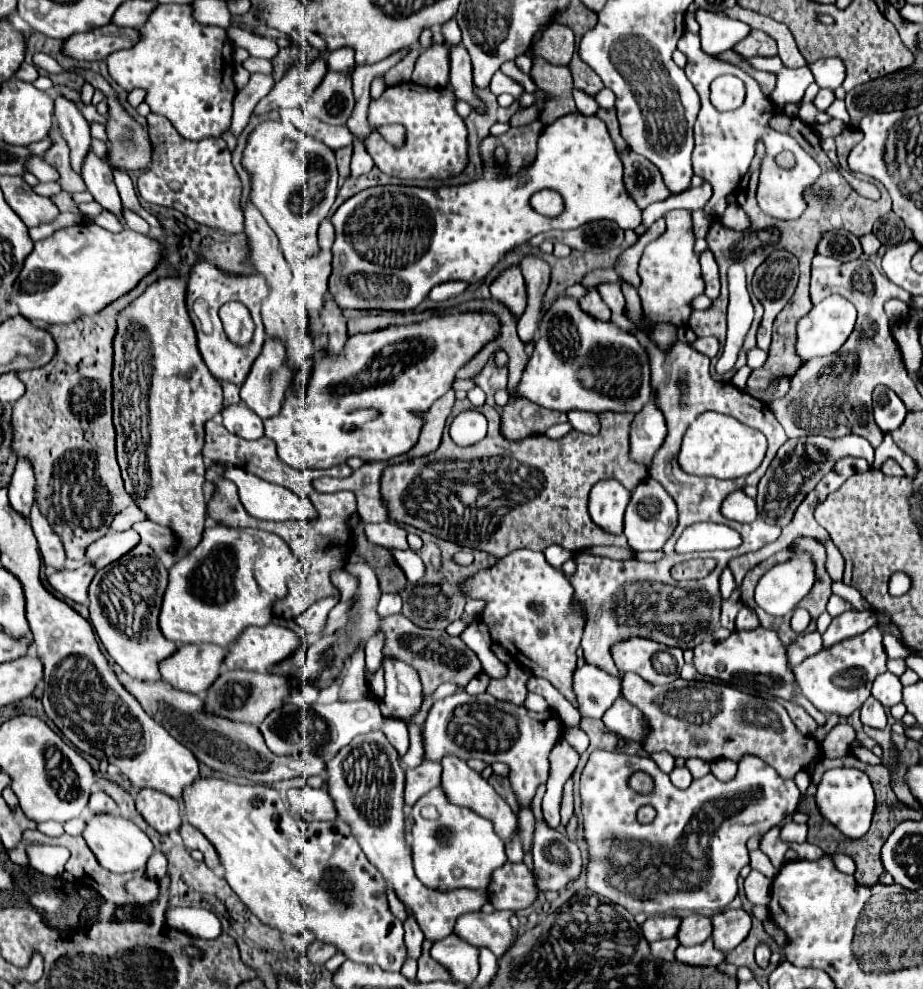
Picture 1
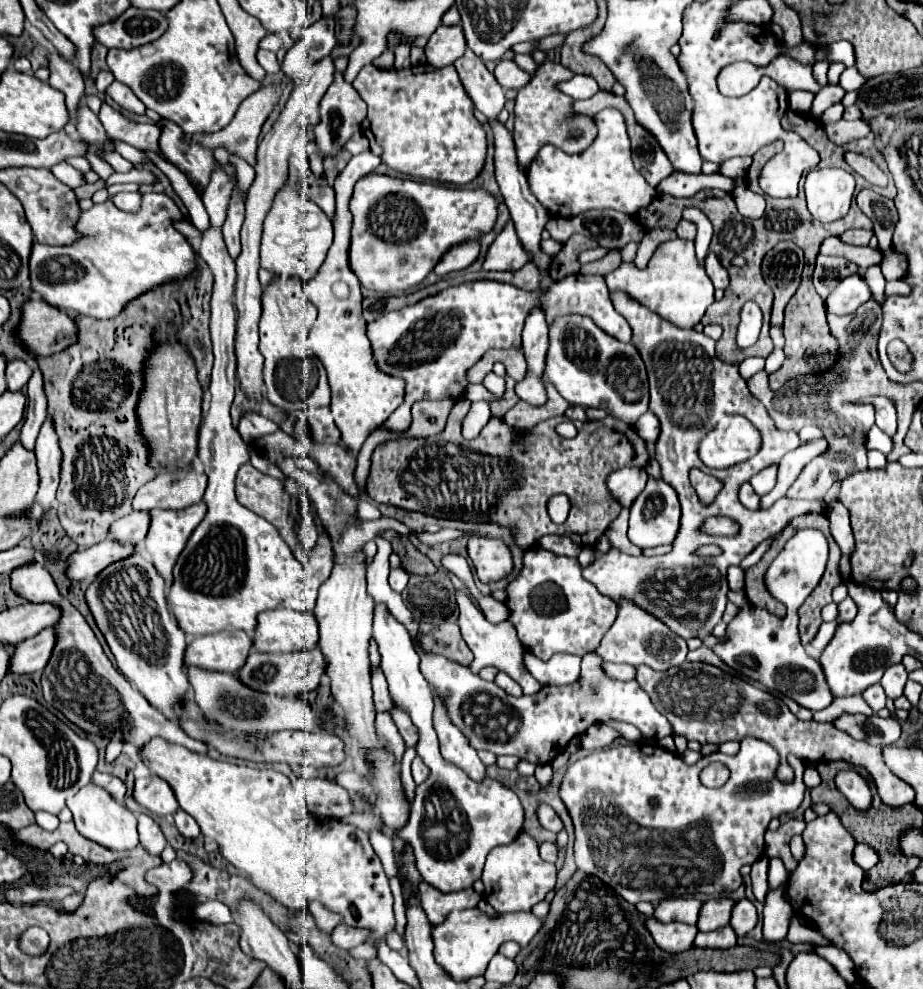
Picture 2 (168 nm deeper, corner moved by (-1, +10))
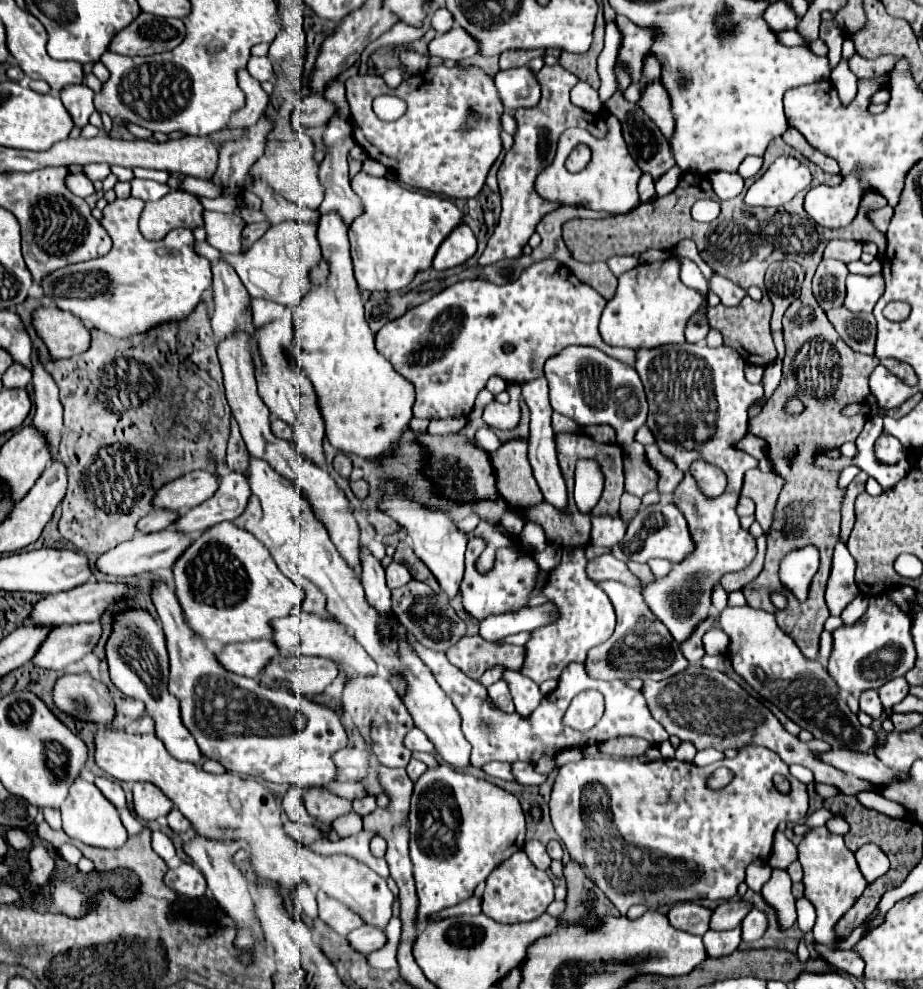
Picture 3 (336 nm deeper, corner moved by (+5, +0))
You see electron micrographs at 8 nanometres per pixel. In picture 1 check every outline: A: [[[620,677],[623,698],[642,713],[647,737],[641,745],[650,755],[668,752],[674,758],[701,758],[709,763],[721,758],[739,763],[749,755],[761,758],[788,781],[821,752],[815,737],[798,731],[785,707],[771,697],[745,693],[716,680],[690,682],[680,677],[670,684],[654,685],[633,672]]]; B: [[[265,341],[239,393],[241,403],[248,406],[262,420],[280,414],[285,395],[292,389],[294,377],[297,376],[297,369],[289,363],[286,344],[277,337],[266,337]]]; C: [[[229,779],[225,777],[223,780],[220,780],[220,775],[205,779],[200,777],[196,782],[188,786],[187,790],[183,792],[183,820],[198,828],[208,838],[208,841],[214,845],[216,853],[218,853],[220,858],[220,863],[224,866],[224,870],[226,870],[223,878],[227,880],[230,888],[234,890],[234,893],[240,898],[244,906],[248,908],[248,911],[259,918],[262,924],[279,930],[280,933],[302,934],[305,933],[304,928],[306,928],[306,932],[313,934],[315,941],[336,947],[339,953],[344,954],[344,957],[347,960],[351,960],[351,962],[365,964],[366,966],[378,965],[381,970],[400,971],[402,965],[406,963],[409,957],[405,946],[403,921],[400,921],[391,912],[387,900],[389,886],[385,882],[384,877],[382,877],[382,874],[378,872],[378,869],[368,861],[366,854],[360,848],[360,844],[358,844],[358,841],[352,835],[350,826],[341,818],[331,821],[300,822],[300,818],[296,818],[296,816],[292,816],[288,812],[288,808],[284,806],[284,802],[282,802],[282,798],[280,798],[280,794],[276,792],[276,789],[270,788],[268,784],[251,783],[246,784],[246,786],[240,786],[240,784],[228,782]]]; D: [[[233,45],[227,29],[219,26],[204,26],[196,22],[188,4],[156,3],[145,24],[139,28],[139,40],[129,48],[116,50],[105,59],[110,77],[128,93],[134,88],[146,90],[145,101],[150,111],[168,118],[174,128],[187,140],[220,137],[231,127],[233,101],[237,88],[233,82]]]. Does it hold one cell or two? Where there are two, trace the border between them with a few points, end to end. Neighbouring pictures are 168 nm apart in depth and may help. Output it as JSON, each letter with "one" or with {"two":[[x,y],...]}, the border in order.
{"A":"one","B":"one","C":"one","D":"one"}

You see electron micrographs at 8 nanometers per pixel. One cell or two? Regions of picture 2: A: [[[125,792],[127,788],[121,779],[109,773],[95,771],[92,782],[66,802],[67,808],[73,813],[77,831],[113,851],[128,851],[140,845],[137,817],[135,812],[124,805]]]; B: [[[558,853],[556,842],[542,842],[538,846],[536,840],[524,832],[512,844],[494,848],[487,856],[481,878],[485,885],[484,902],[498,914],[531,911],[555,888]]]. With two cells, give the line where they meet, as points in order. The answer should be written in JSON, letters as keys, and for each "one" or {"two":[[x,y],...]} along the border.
{"A":{"two":[[92,782],[100,785],[123,805]]},"B":{"two":[[538,846],[540,856],[546,861],[554,863]]}}

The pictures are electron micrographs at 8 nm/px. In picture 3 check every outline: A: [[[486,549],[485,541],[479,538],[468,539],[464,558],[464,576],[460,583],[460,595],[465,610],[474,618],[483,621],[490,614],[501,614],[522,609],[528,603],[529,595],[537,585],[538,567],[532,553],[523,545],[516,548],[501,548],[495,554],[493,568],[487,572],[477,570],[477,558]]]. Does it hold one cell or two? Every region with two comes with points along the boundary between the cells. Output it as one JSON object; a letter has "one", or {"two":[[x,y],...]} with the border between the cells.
{"A":"one"}

